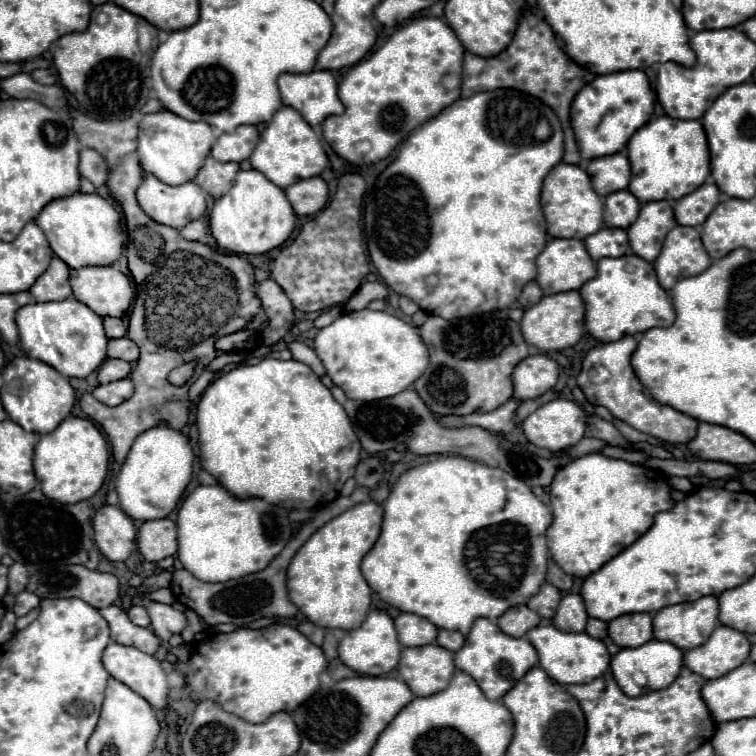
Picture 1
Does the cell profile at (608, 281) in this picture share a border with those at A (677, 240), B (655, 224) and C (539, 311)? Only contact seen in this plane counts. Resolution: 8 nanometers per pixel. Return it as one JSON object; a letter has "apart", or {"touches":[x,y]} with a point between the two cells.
{"A":{"touches":[658,279]},"B":{"touches":[641,257]},"C":{"touches":[584,311]}}

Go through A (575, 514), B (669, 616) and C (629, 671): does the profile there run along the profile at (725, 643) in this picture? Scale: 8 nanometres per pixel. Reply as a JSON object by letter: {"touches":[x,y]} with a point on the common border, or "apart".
{"A":"apart","B":{"touches":[703,642]},"C":{"touches":[682,658]}}

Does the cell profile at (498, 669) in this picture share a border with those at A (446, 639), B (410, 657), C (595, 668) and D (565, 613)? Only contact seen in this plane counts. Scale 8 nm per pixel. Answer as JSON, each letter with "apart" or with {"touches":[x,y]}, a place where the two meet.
{"A":{"touches":[463,645]},"B":{"touches":[454,662]},"C":{"touches":[533,647]},"D":"apart"}

